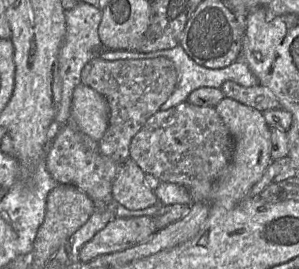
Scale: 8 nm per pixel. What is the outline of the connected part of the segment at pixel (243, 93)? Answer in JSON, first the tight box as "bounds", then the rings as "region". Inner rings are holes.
{"bounds":[220,81,281,112],"region":[[[226,81],[222,84],[220,90],[225,97],[232,98],[260,112],[281,108],[272,91],[260,84],[244,87],[233,81]]]}

